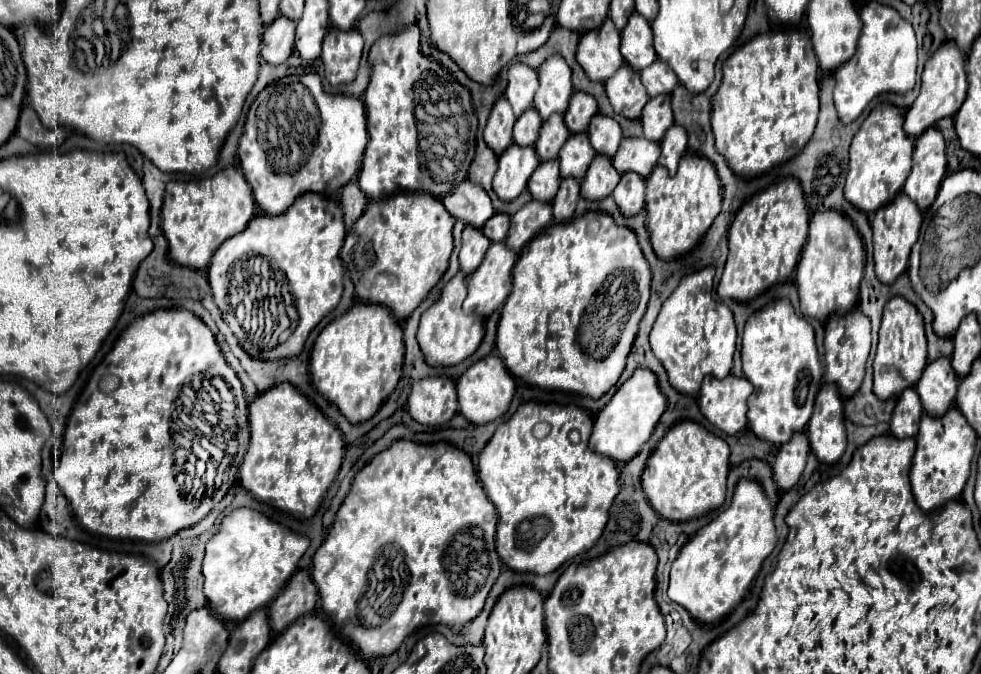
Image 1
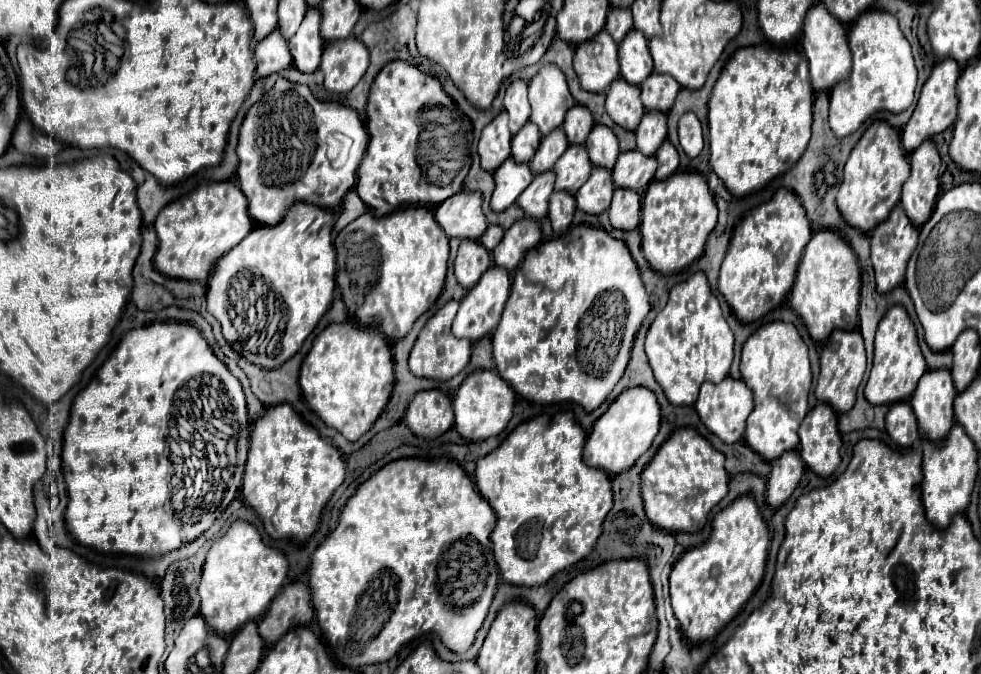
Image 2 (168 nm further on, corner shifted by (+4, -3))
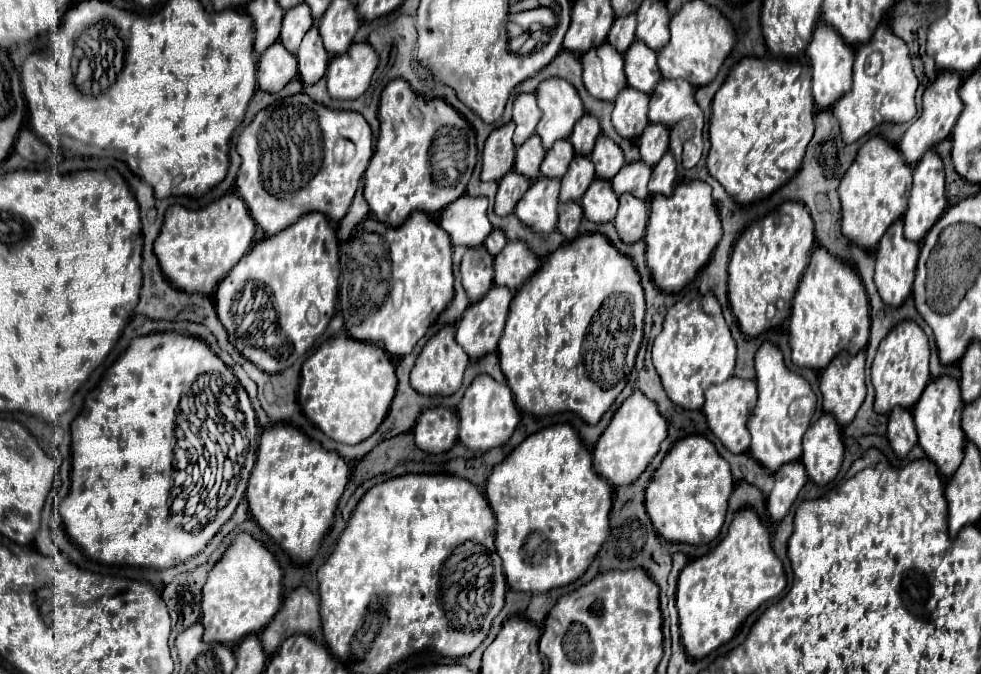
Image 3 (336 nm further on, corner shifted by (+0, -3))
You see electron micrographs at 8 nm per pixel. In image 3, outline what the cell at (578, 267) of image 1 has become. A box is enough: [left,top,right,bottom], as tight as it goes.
[497,235,643,425]

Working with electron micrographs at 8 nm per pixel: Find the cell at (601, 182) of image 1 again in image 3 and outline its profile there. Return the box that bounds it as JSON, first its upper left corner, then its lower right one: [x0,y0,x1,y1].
[581,181,617,223]

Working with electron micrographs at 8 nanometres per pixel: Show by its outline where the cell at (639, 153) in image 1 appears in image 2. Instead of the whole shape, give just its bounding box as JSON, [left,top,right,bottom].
[613,151,657,195]

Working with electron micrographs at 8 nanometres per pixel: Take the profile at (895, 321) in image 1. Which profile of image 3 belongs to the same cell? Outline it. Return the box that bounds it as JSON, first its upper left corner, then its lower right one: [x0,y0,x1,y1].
[871,321,931,413]

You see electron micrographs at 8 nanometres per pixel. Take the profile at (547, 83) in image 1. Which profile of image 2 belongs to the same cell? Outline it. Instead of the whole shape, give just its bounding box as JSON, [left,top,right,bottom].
[529,65,575,135]

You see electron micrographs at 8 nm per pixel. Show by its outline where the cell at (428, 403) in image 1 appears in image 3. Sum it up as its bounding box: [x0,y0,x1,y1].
[415,407,459,455]

